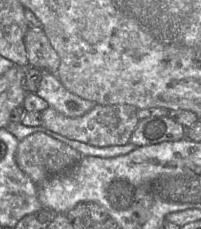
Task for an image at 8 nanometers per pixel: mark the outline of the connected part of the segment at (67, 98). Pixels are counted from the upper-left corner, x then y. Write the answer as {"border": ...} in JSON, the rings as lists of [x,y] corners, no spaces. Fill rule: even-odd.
{"border":[[[50,72],[45,73],[41,78],[36,94],[44,99],[49,107],[70,118],[80,117],[96,105],[95,102],[68,91],[57,75]]]}

